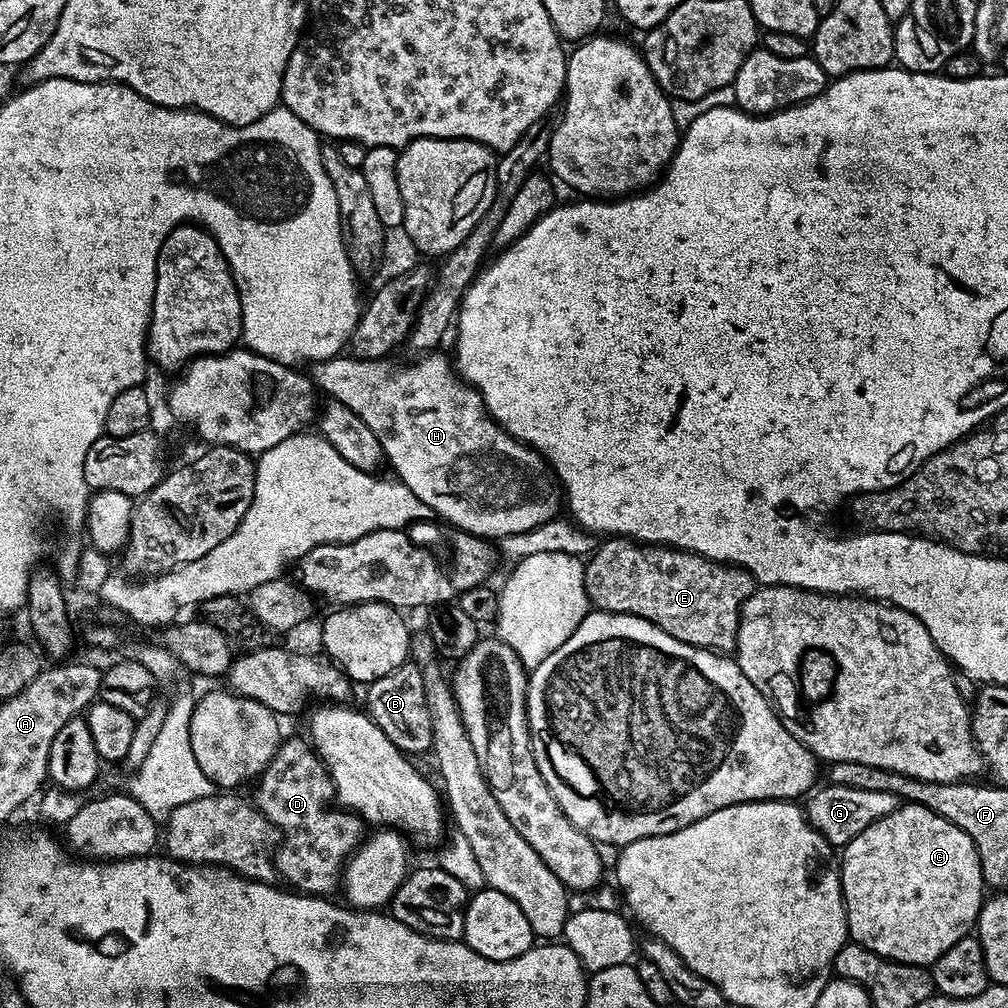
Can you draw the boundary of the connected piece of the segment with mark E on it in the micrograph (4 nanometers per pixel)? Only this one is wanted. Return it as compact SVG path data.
M608 538L603 541L604 545L593 554L584 564L584 593L588 596L589 605L593 609L601 612L613 612L614 614L624 614L626 616L637 616L643 620L650 621L654 626L666 630L670 638L678 638L678 642L686 642L690 646L705 648L710 652L721 654L732 654L736 650L736 631L740 625L740 607L752 597L758 585L747 572L727 564L717 564L715 560L707 560L701 556L696 556L693 552L682 552L679 548L667 546L649 546L639 542L633 542L627 538Z

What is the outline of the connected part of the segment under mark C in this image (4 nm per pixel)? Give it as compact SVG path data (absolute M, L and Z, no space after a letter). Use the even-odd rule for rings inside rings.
M901 803L900 807L895 808L890 814L886 814L886 818L878 818L878 822L866 826L866 830L862 830L862 834L858 834L851 842L843 845L838 863L851 943L860 944L866 950L870 950L882 958L897 960L903 964L931 966L938 958L942 958L942 954L946 954L946 950L950 950L950 946L954 946L954 942L958 942L975 929L976 920L980 916L980 908L986 899L986 885L975 842L962 830L958 830L958 826L954 826L954 822L942 818L934 810L927 808L925 804Z

